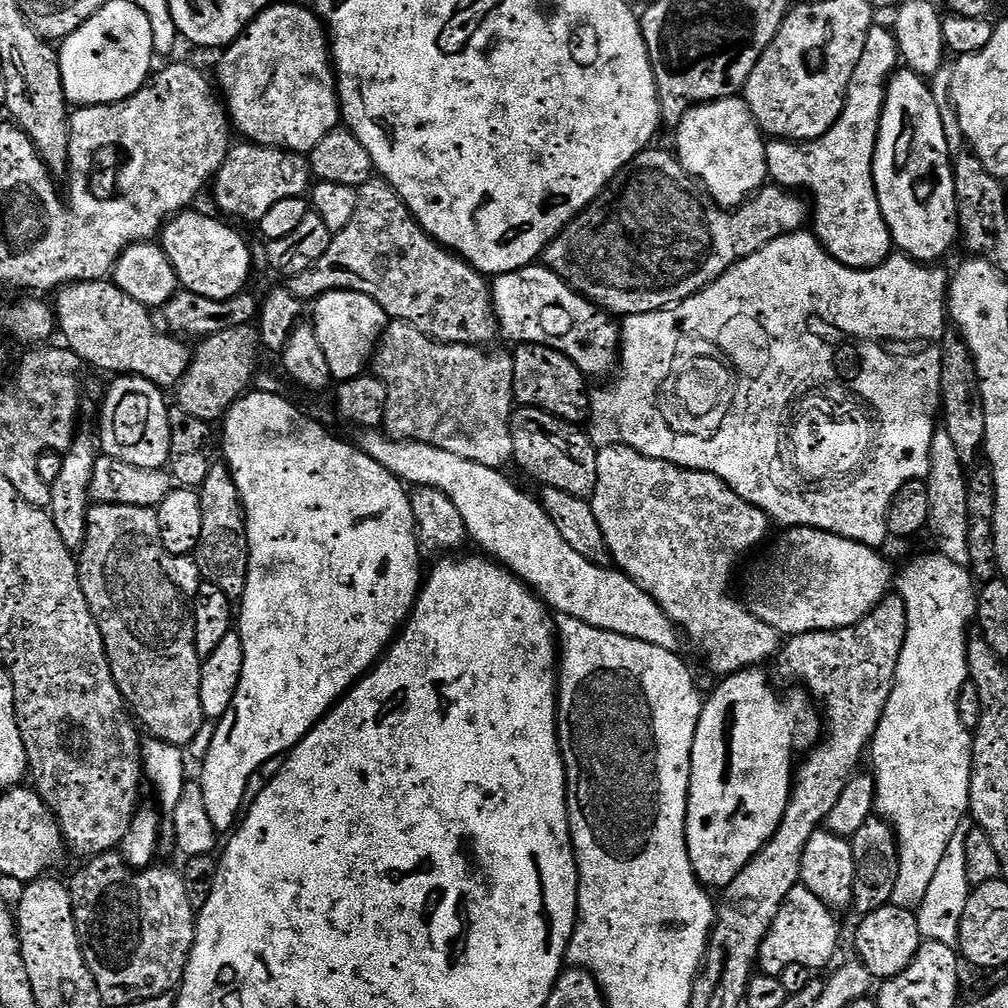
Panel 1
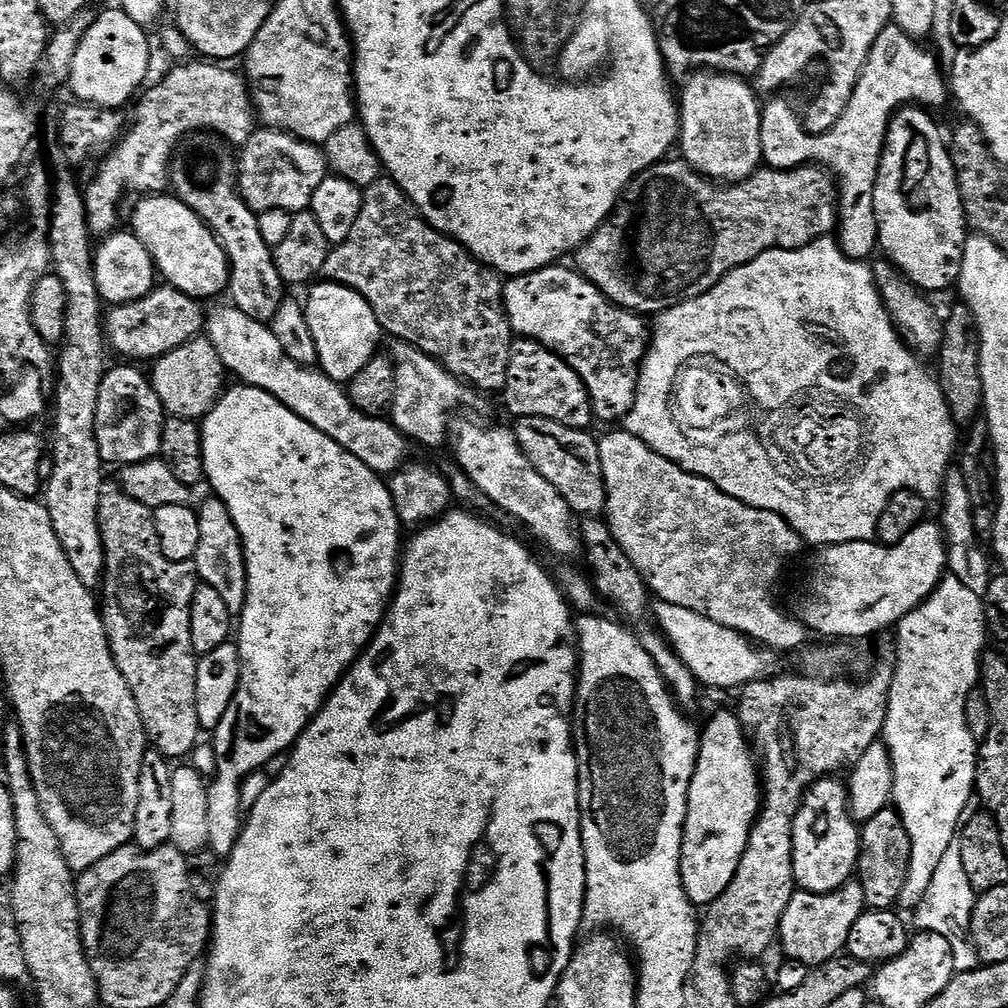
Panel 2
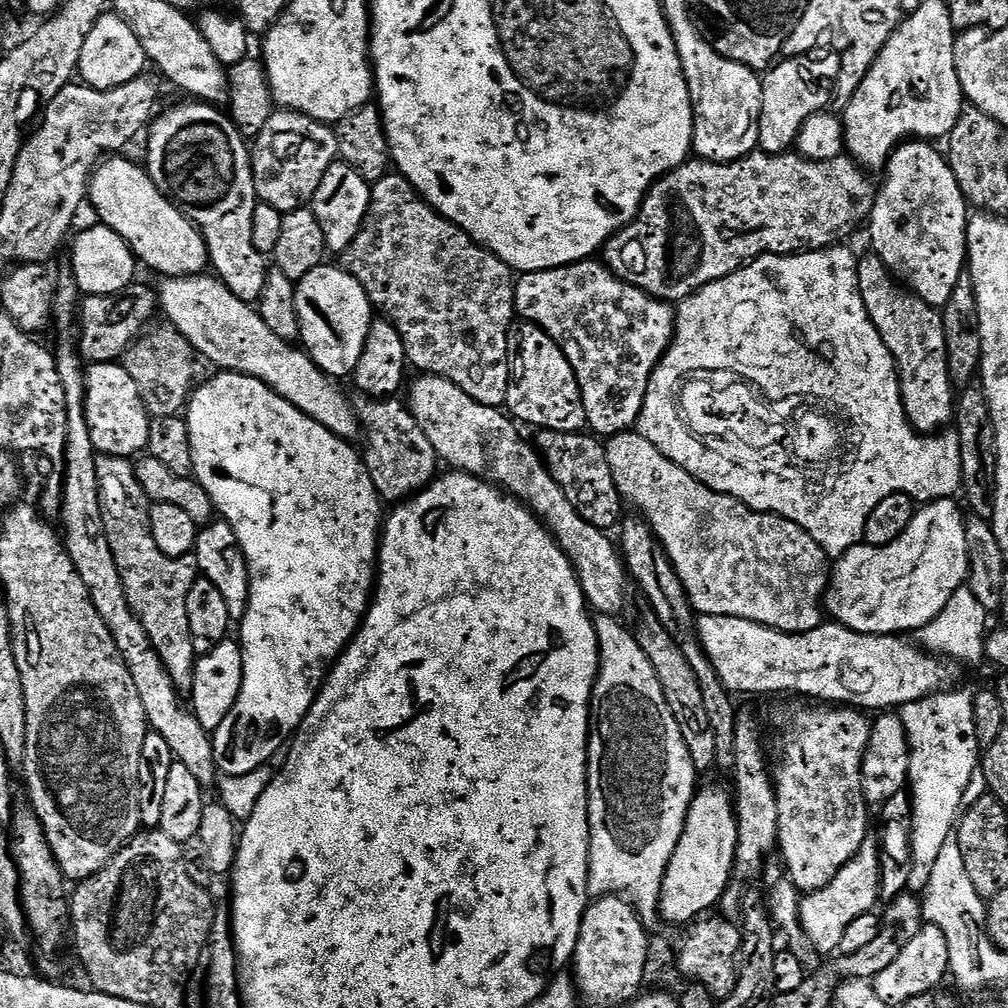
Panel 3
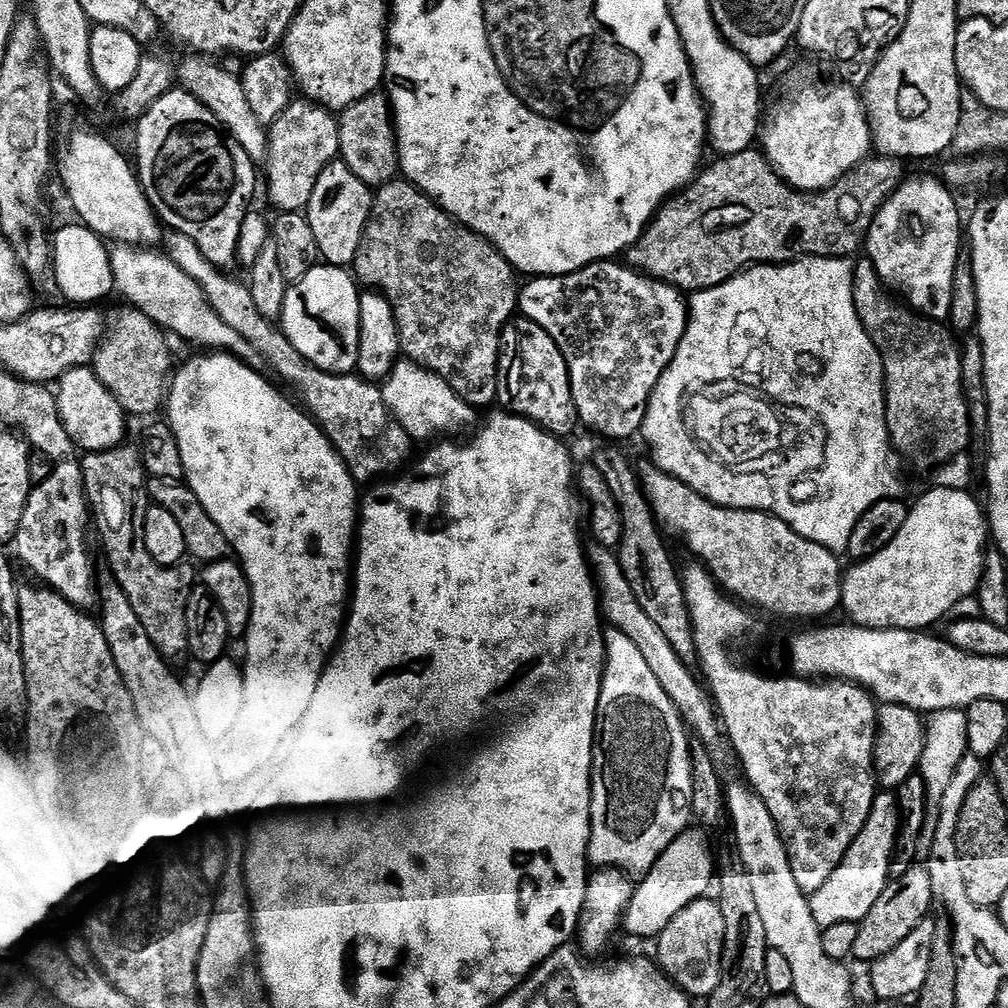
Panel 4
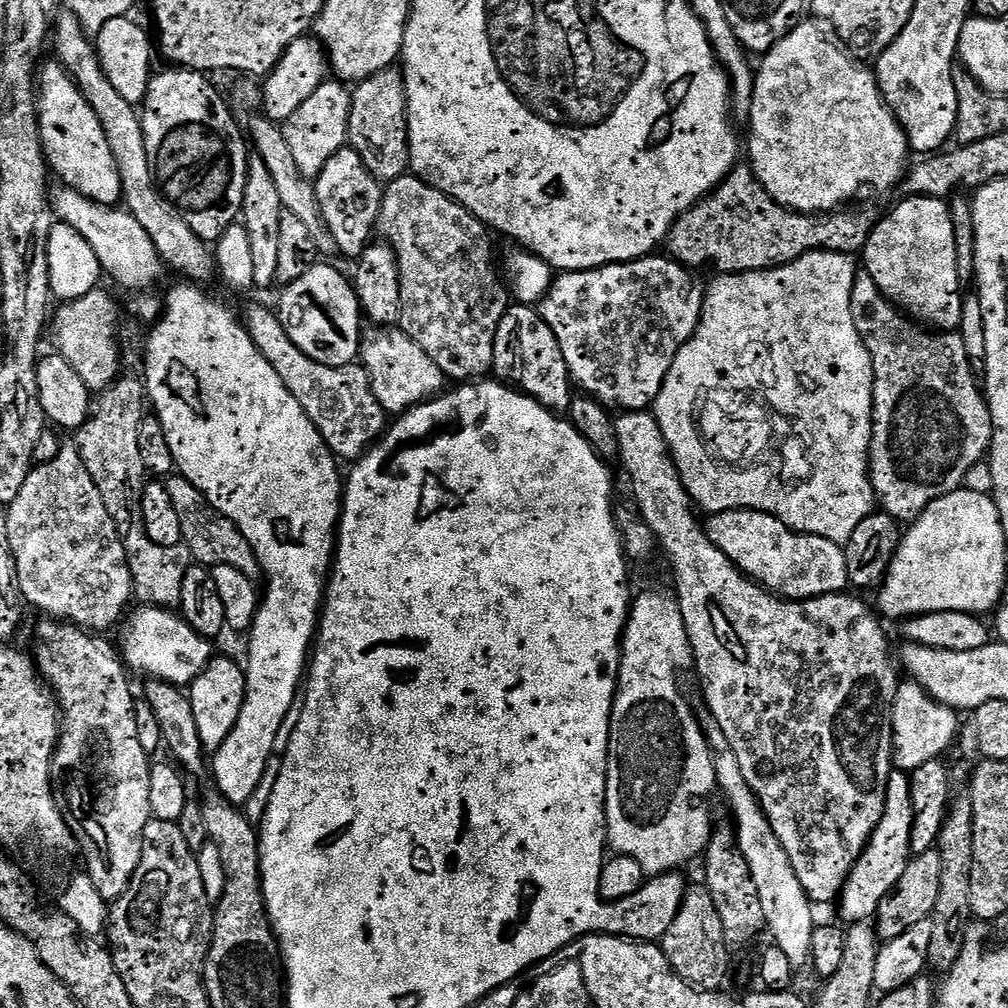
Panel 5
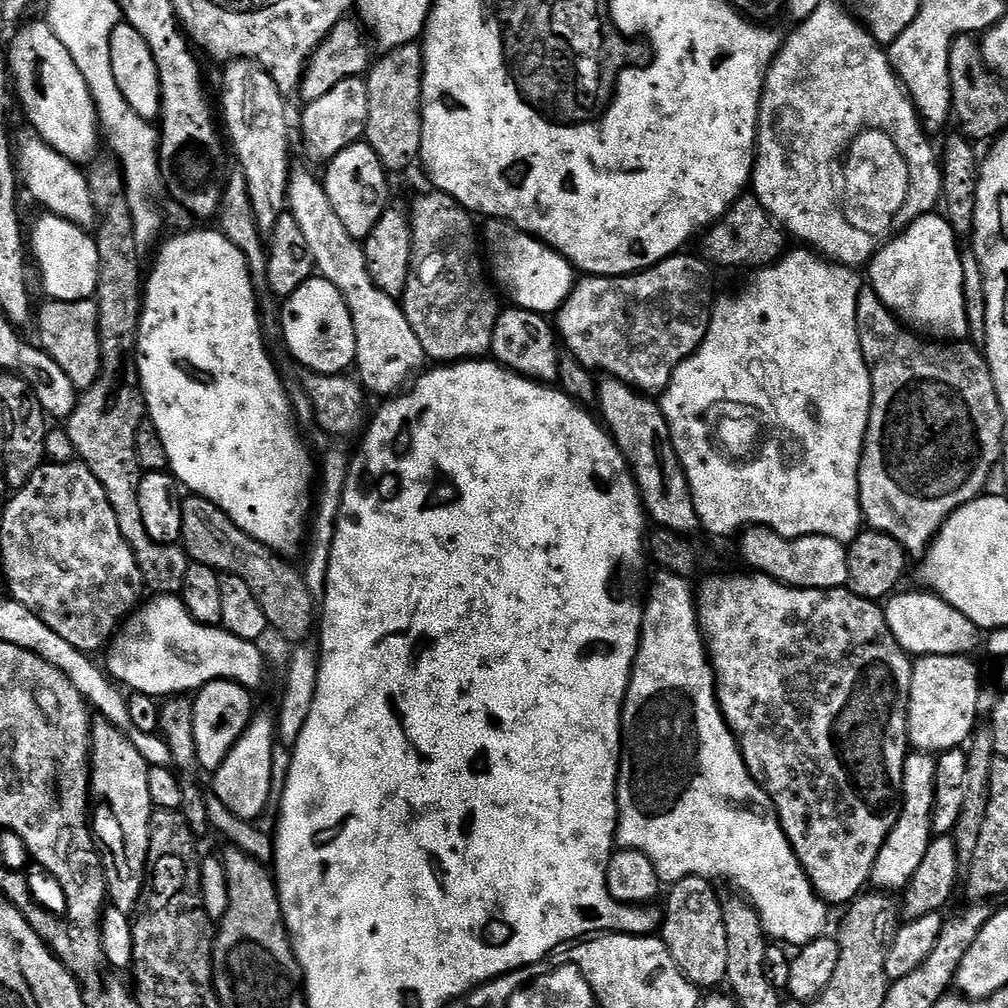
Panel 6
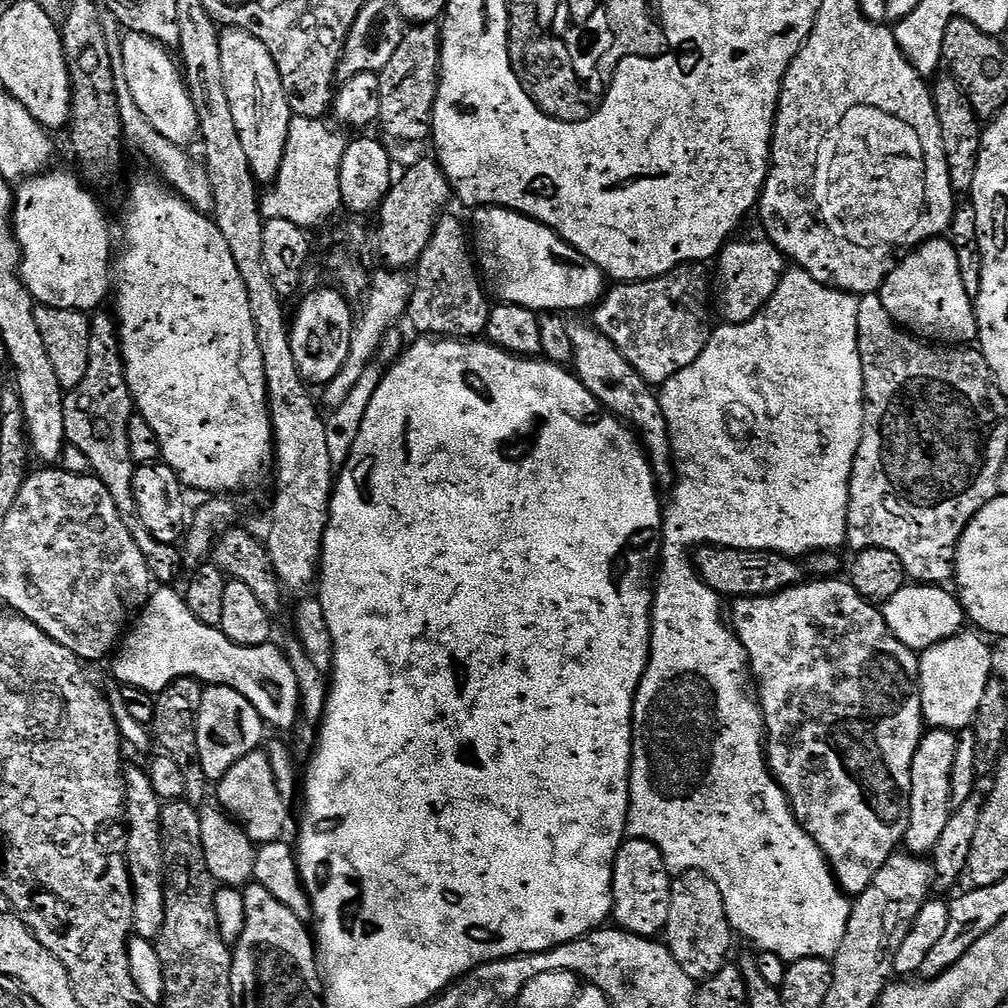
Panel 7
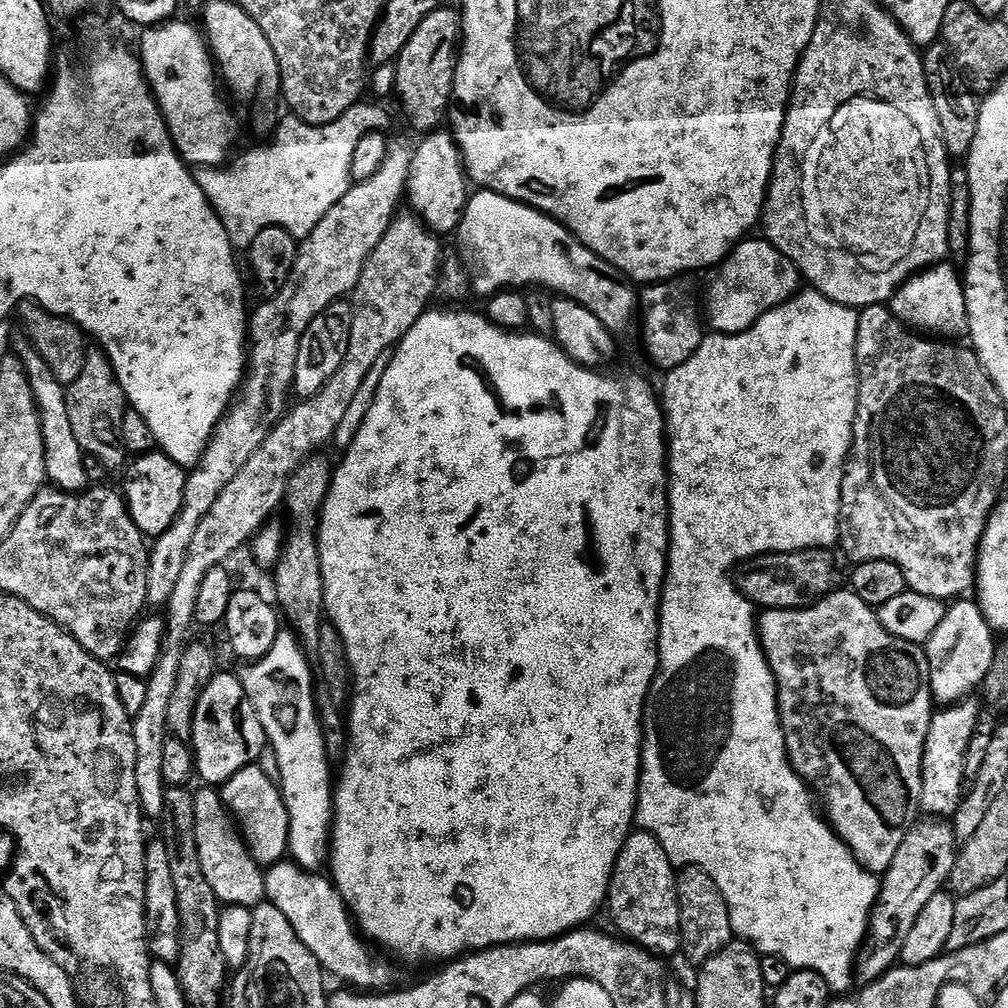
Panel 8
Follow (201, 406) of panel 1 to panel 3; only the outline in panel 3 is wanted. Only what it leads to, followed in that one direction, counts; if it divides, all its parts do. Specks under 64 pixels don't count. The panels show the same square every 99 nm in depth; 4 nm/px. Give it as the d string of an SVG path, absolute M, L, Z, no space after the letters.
M165 326L157 332L149 331L140 337L122 357L124 369L140 387L141 392L153 405L157 404L164 414L180 414L194 391L196 380L196 360L198 353L178 329Z

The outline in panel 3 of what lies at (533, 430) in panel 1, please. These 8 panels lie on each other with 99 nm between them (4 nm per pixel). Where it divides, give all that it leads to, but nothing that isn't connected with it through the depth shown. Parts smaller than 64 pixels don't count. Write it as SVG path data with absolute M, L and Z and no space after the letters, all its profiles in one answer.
M540 430L535 435L535 447L543 457L548 472L565 492L566 498L573 503L578 514L595 527L603 530L611 530L612 527L615 529L622 520L622 501L614 482L614 474L610 470L610 462L606 458L605 445L595 435L584 432Z

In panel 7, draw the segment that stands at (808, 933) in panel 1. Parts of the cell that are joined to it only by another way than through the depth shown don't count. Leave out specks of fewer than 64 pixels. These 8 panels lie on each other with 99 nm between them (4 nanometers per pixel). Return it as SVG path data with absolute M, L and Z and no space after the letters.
M947 728L925 731L912 763L912 793L910 794L910 818L902 844L909 853L928 854L942 838L951 806L951 780L955 768L957 733Z

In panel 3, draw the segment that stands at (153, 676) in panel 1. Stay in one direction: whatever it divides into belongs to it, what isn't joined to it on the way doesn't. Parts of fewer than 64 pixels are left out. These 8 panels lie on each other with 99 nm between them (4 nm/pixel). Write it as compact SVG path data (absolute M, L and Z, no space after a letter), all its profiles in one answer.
M150 510L138 512L140 516L136 518L130 528L146 528L146 532L114 532L112 520L108 520L106 526L106 538L110 538L110 550L114 550L114 562L118 562L118 574L122 574L122 586L126 590L126 598L130 602L130 608L142 622L143 628L147 630L152 645L155 646L160 660L167 666L178 692L182 694L191 693L193 688L193 676L195 674L197 655L193 646L193 638L190 632L189 610L187 602L190 598L190 590L198 578L195 555L179 556L170 558L158 550L158 542L154 542L154 534L150 526Z

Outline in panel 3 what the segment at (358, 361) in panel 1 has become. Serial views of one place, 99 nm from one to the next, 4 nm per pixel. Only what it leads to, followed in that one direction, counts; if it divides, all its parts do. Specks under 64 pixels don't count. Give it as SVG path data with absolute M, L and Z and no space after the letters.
M325 262L310 270L310 274L306 274L306 278L295 285L300 323L298 340L303 351L327 376L348 378L358 366L358 358L362 358L366 334L374 319L374 309L359 282L349 272L345 272L343 267L331 268L330 264Z

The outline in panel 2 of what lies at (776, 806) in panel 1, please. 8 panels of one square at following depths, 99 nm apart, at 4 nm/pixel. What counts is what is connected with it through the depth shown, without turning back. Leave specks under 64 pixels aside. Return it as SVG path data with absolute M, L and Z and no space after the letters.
M735 711L720 712L700 732L700 752L696 755L696 769L688 791L688 813L684 823L684 845L680 855L680 873L684 891L692 899L693 905L707 906L730 886L738 862L746 850L752 828L762 807L762 772L757 757L750 747L749 737L740 727L740 717Z

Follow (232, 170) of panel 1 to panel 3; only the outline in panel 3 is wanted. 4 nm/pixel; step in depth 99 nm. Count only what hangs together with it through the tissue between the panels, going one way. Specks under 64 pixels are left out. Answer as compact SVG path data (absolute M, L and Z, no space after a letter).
M287 110L273 111L270 122L254 138L250 151L256 199L274 206L281 214L311 205L318 186L322 186L322 174L337 163L340 155L338 138L329 125Z

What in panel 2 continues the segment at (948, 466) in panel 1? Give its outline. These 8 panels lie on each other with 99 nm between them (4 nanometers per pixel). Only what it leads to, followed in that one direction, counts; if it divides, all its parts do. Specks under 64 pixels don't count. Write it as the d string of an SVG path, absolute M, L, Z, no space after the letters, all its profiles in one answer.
M958 466L949 468L948 473L944 476L944 491L939 504L938 523L944 529L944 540L948 545L947 571L954 578L965 583L970 590L974 590L974 594L984 596L994 575L994 569L992 569L994 560L987 547L980 548L982 537L974 526L974 510L970 502L970 490L966 490L966 478Z

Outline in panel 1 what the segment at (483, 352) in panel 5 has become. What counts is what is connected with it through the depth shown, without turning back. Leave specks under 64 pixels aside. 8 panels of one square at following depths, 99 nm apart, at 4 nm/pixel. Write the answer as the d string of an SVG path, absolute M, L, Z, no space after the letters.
M373 178L358 189L358 206L346 230L335 233L330 250L318 258L310 270L291 277L286 288L301 302L315 302L328 292L357 292L366 294L382 306L392 320L414 326L422 334L440 344L488 346L498 336L496 311L492 305L492 289L480 271L471 268L462 257L440 247L412 216L402 198L385 180Z

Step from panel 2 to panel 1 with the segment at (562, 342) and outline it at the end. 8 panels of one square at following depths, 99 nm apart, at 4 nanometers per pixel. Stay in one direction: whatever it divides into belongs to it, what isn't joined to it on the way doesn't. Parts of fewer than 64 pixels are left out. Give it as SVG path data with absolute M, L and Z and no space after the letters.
M529 266L517 272L507 272L495 277L490 287L499 331L516 340L517 345L541 344L558 350L588 378L611 377L617 371L621 325L548 268Z

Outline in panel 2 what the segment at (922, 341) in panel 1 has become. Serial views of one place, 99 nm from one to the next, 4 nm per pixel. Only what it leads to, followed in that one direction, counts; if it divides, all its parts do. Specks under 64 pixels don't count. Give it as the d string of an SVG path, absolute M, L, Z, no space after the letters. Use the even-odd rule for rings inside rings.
M824 236L801 248L771 248L769 252L763 252L758 258L746 262L746 266L738 266L726 274L706 294L690 298L659 313L657 320L660 321L656 328L654 324L654 335L640 370L636 401L630 414L624 417L622 428L642 438L646 446L667 460L672 460L679 468L714 482L718 490L730 494L730 498L738 498L744 504L776 512L800 537L805 541L810 540L815 546L872 540L882 518L882 510L886 510L888 499L898 490L908 488L922 494L922 498L929 502L935 501L943 493L944 476L953 467L958 452L958 425L946 406L940 381L933 369L931 372L924 365L927 363L904 343L892 315L884 307L884 300L876 285L876 275L872 273L871 267L867 263L850 259L832 236ZM726 375L733 376L732 390L719 383ZM688 389L692 390L690 401L697 404L696 430L701 437L692 436L688 432L692 426L692 416L686 403Z

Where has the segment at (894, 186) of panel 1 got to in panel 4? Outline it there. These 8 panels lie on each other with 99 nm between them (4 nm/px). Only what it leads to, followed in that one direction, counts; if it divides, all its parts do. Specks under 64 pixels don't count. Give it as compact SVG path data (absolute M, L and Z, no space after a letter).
M920 176L917 180L905 179L900 189L893 192L890 199L880 207L880 213L874 218L866 241L867 259L872 261L885 285L893 293L903 297L920 315L928 317L929 320L941 322L947 321L952 315L955 270L962 255L960 208L952 196L955 196L953 189L949 188L943 179L931 180L928 176Z

